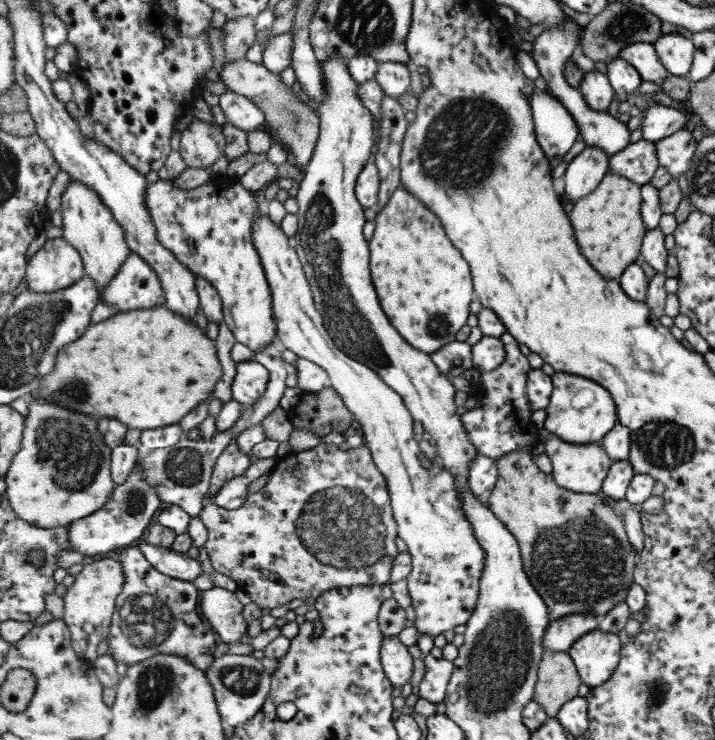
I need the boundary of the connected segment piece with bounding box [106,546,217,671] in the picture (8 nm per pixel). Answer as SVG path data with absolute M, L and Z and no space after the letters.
M139 546L127 548L118 553L119 561L126 568L126 586L118 598L111 625L108 654L116 662L127 665L139 664L155 654L170 653L175 656L187 656L191 664L204 671L215 663L215 656L209 656L209 650L217 644L217 631L211 629L199 616L199 591L195 582L185 582L156 569L145 557Z

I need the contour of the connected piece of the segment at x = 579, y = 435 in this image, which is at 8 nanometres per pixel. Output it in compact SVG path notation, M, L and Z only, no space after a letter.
M556 371L552 375L554 391L547 413L545 428L571 444L600 443L619 423L618 405L602 384L584 376Z

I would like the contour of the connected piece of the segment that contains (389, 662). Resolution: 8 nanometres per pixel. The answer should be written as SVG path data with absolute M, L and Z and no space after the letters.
M386 637L382 646L382 663L395 687L402 688L413 676L413 656L397 637Z

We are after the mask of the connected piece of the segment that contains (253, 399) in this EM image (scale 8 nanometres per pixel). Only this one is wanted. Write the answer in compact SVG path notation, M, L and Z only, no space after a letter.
M255 358L237 363L237 374L232 384L233 399L246 407L258 403L266 394L270 370Z

